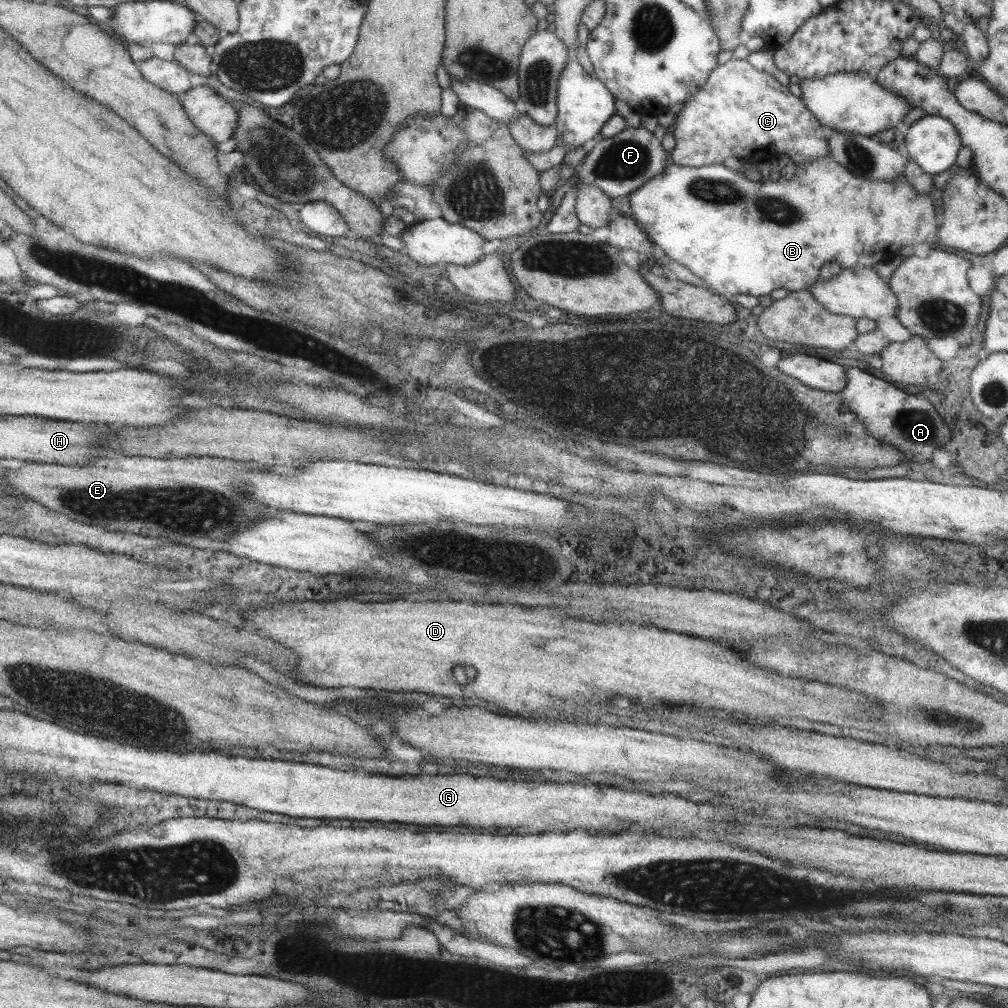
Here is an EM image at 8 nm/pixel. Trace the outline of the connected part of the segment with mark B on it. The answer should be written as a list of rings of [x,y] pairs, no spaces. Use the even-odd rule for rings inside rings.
[[[829,154],[812,158],[807,162],[795,164],[795,173],[791,179],[785,180],[781,176],[777,181],[748,180],[740,170],[731,170],[722,164],[709,164],[707,166],[685,167],[668,162],[659,175],[653,176],[639,188],[630,192],[625,198],[629,201],[633,218],[641,230],[644,230],[658,250],[659,254],[669,256],[693,275],[698,276],[705,282],[713,293],[724,297],[734,294],[748,294],[749,296],[765,296],[775,288],[784,288],[788,291],[808,290],[811,283],[814,283],[819,276],[819,270],[825,262],[839,262],[841,270],[853,268],[854,266],[865,266],[875,270],[875,265],[881,261],[889,261],[893,256],[903,256],[902,246],[909,246],[915,242],[924,242],[927,236],[936,236],[939,228],[939,211],[933,205],[933,200],[927,193],[918,195],[915,189],[905,181],[903,174],[896,176],[894,180],[873,180],[868,181],[851,174],[844,166],[837,164]]]

